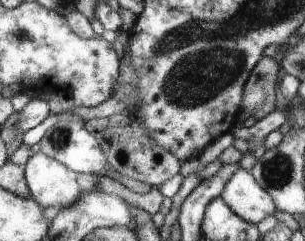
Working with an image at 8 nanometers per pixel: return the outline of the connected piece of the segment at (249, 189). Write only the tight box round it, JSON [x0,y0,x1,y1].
[220,167,277,223]

